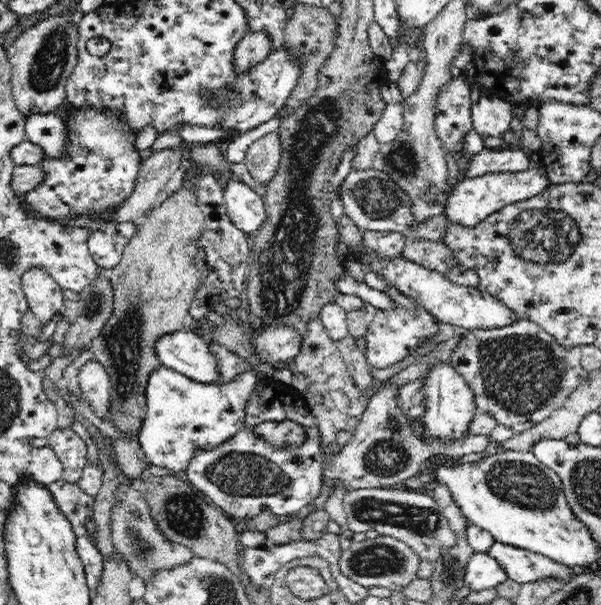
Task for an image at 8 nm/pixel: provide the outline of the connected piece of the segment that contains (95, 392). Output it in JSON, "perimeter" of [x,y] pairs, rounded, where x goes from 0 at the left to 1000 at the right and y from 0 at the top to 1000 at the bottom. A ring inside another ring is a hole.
{"perimeter":[[[161,597],[146,598],[128,617],[131,656],[148,668],[158,688],[181,694],[181,625]]]}

